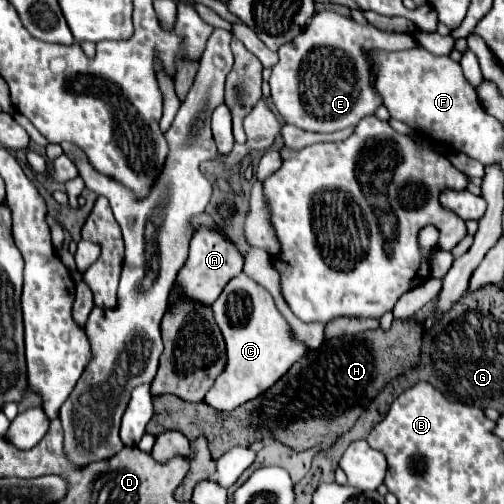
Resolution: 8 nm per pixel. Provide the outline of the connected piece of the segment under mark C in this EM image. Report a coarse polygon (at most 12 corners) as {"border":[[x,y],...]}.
{"border":[[246,274],[212,312],[226,366],[204,398],[230,412],[306,348]]}

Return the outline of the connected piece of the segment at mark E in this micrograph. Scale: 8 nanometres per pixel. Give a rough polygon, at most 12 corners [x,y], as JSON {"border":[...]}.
{"border":[[316,12],[278,48],[272,102],[308,132],[356,126],[382,104],[370,48],[410,34]]}

